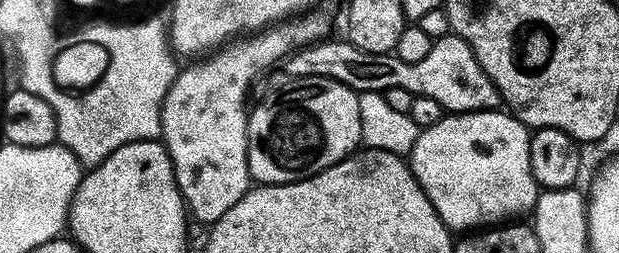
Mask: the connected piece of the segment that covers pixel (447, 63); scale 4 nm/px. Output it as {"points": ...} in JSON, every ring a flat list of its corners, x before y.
{"points":[[451,34,433,39,430,54,422,58,422,62,402,62,396,55,383,52,370,54,366,50,358,50,347,38,332,40,325,38,315,44,306,44,297,48,282,61,282,69,288,76,296,76,297,81,311,76,330,78,334,82,342,82,353,88,357,94,362,92,379,92,392,94,395,88,401,88,412,96,434,98,445,113,454,112,487,112,501,107,500,92,490,82,490,78,482,70,482,66,474,58,470,46,460,36]]}

